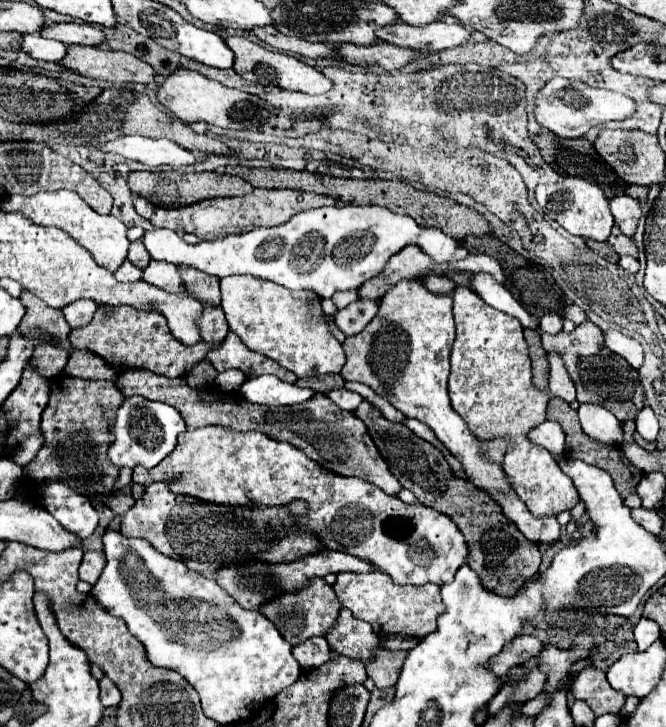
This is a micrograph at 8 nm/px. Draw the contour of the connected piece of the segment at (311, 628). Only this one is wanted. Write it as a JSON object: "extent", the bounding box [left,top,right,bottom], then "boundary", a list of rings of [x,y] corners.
{"extent":[259,576,341,646],"boundary":[[[317,576],[311,578],[307,586],[295,592],[283,592],[273,600],[263,602],[263,606],[259,608],[259,612],[275,624],[275,628],[291,646],[297,646],[303,640],[309,640],[315,636],[327,636],[327,630],[331,630],[331,626],[339,618],[339,610],[341,610],[341,602],[333,586],[327,584],[325,578],[317,578]]]}

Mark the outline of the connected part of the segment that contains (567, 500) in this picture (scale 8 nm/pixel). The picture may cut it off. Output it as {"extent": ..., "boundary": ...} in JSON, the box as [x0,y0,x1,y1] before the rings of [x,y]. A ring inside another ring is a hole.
{"extent":[449,302,579,516],"boundary":[[[483,302],[469,308],[471,310],[455,312],[457,338],[451,350],[449,374],[449,398],[453,410],[465,418],[471,432],[479,440],[503,438],[507,442],[503,470],[511,478],[519,498],[535,516],[571,510],[579,502],[579,494],[571,478],[561,472],[559,464],[545,448],[533,444],[527,438],[527,434],[545,420],[551,396],[561,396],[565,402],[575,400],[575,386],[567,376],[563,360],[555,352],[547,354],[552,365],[551,380],[547,390],[539,390],[531,382],[529,354],[519,320]]]}

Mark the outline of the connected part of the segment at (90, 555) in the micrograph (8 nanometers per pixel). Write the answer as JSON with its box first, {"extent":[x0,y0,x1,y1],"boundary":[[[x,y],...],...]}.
{"extent":[79,550,105,584],"boundary":[[[85,550],[85,556],[83,556],[81,568],[79,568],[79,578],[89,582],[89,584],[95,584],[103,566],[105,566],[105,554],[103,552]]]}

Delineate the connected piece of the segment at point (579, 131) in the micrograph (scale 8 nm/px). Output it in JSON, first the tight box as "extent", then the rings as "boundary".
{"extent":[535,78,635,138],"boundary":[[[569,78],[549,80],[539,90],[537,108],[535,108],[537,122],[561,138],[579,138],[579,136],[585,136],[595,126],[601,126],[613,120],[625,120],[625,118],[631,118],[633,114],[635,114],[633,98],[619,92],[611,92],[611,90],[591,88],[579,80],[569,80]]]}

